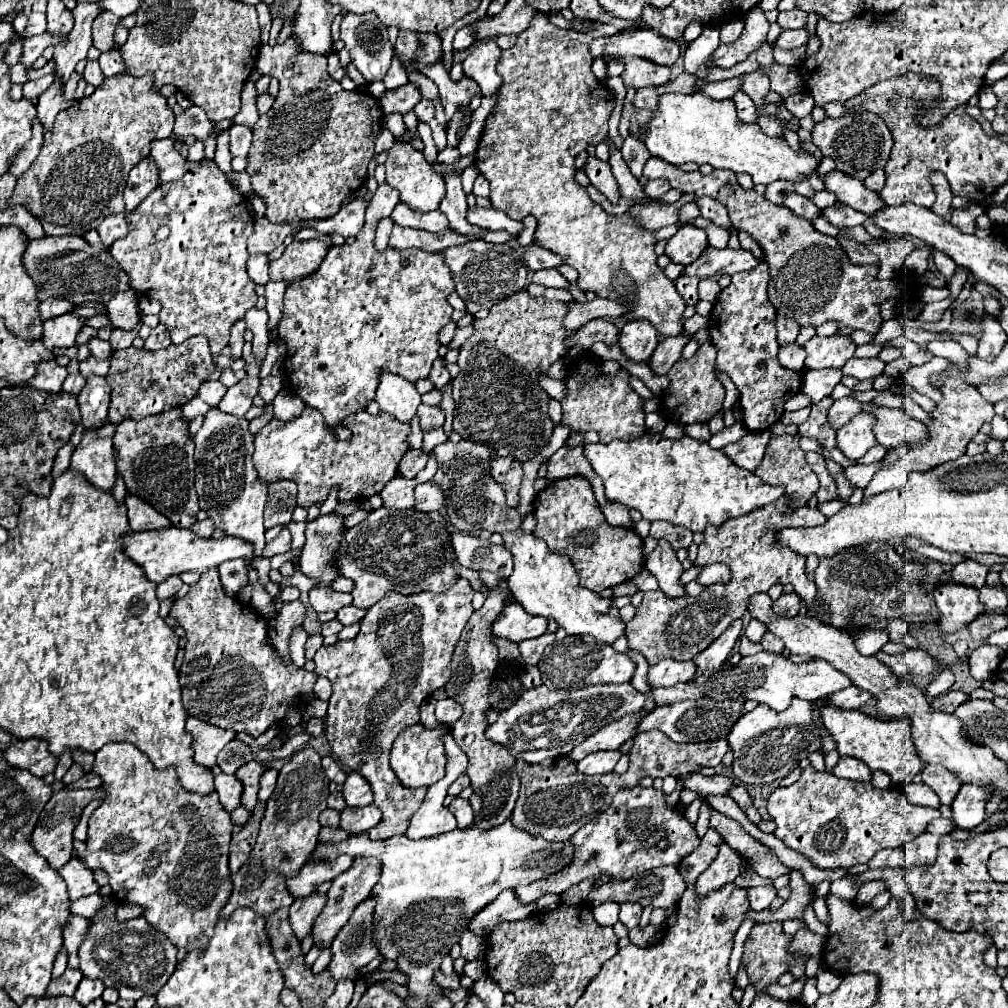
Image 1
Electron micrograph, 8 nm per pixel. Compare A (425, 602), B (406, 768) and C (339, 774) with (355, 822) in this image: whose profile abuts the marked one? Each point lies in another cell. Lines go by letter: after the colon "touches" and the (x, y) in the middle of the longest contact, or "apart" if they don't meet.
A: touches (380, 818)
B: apart
C: apart

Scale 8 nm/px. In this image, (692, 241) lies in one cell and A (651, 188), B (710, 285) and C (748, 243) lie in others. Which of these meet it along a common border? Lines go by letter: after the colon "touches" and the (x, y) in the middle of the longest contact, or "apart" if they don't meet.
A: apart
B: apart
C: apart

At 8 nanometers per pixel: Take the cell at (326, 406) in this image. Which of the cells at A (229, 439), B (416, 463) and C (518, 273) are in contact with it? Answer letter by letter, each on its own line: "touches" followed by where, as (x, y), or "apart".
A: apart
B: apart
C: touches (449, 270)

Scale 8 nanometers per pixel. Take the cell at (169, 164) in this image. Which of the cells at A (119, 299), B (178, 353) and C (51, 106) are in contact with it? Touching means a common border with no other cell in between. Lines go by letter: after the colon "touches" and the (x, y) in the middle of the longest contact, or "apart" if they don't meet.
A: apart
B: apart
C: apart

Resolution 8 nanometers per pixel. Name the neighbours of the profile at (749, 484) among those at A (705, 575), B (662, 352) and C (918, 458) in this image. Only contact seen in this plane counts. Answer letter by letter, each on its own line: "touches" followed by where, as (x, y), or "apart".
A: apart
B: apart
C: apart

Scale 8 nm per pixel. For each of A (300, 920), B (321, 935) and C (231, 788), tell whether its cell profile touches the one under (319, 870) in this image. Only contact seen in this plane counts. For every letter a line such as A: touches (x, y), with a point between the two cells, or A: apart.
A: touches (305, 895)
B: touches (344, 870)
C: apart

